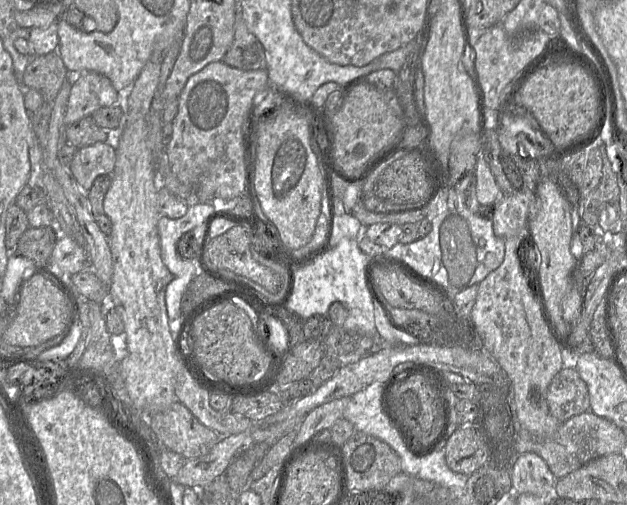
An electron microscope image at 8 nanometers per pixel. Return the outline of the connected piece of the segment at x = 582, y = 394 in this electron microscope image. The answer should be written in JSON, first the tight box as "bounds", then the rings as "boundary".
{"bounds":[547,367,590,422],"boundary":[[[564,367],[554,377],[547,401],[551,414],[560,422],[590,411],[587,385],[574,367]]]}

